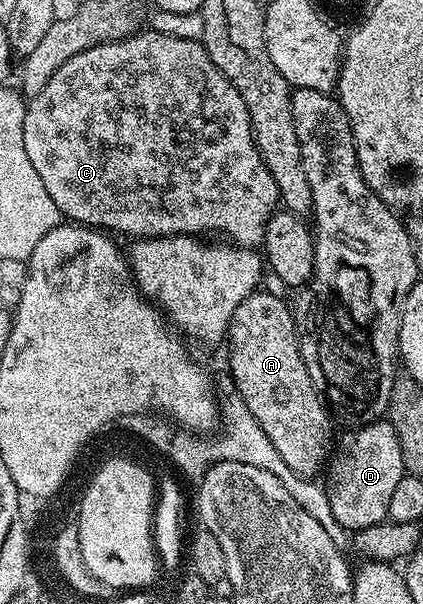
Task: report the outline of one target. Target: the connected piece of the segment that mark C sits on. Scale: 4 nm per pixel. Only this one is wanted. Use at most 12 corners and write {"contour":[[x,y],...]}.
{"contour":[[153,28],[60,64],[25,151],[61,217],[258,248],[240,92]]}

